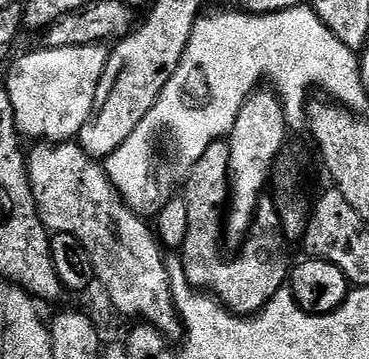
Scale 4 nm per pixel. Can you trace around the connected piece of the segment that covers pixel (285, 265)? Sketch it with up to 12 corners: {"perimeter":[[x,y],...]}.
{"perimeter":[[229,143],[188,167],[179,270],[229,313],[286,289],[289,246],[274,199],[225,258]]}

